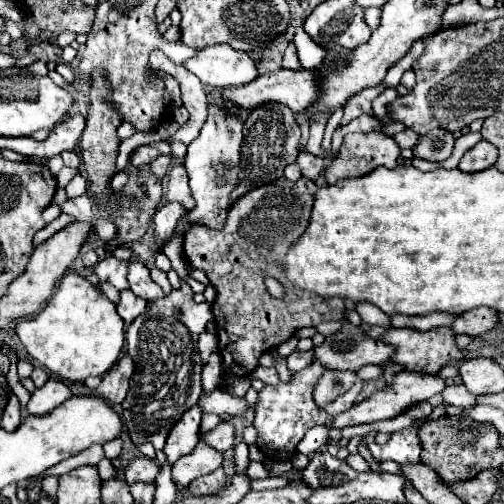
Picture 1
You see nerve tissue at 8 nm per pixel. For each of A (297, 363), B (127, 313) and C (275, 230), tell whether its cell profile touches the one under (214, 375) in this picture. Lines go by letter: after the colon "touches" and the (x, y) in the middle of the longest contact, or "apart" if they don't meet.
A: apart
B: apart
C: touches (222, 362)

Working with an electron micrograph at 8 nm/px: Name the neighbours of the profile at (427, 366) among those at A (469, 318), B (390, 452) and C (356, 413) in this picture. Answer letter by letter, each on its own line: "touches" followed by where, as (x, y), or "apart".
A: touches (451, 330)
B: apart
C: touches (420, 372)

